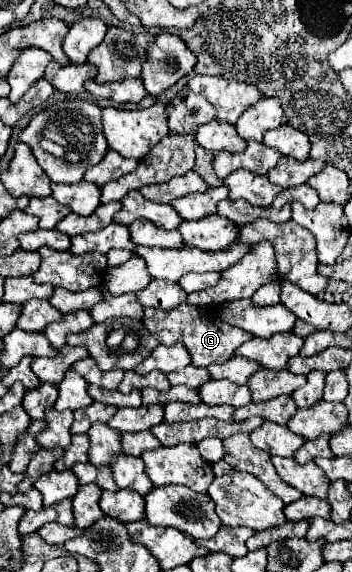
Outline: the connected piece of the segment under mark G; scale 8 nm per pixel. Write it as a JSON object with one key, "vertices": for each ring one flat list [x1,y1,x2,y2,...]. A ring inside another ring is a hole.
{"vertices":[[180,304,172,310,144,308,142,320,144,320,144,326,158,338,160,344,170,346,170,344,182,342,192,356,192,364,202,366,202,368,230,360,234,352,238,350,238,346,244,344,244,340,252,338,248,332,242,332,240,328,234,328,226,324,224,320,220,320,218,316,214,316,210,308,198,308,198,306,188,306,188,304]]}

